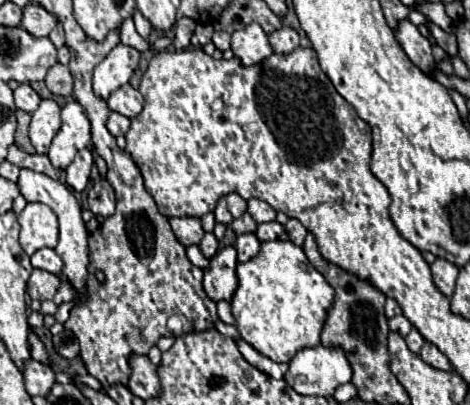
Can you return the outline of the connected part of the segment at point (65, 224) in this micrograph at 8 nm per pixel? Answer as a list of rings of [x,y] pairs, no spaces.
[[[22,169],[20,171],[20,179],[18,179],[18,187],[20,187],[20,193],[24,195],[24,199],[26,201],[32,201],[32,203],[44,203],[44,205],[48,205],[52,211],[54,211],[54,215],[58,217],[58,221],[60,221],[60,241],[58,241],[58,245],[56,245],[56,253],[60,255],[60,259],[64,261],[64,269],[62,269],[62,275],[74,285],[74,289],[76,289],[76,295],[80,295],[80,299],[74,299],[74,301],[70,301],[70,303],[62,303],[60,307],[58,307],[58,313],[56,313],[56,321],[58,323],[66,323],[66,319],[68,319],[68,313],[70,313],[70,309],[74,307],[74,303],[76,301],[82,301],[86,295],[86,265],[88,265],[88,245],[86,245],[86,241],[88,241],[88,231],[86,231],[86,225],[84,225],[84,221],[82,221],[82,217],[80,217],[80,203],[76,201],[76,197],[74,197],[74,193],[66,187],[66,185],[62,185],[60,181],[54,181],[54,179],[50,179],[48,175],[42,175],[42,173],[34,173],[34,171],[30,171],[30,169]]]

